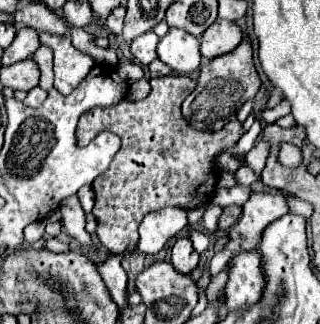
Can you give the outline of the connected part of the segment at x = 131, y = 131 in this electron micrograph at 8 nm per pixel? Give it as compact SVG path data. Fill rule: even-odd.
M188 76L150 78L150 94L144 100L120 100L110 108L92 108L80 116L76 138L78 146L86 146L100 132L120 136L122 146L116 152L110 168L92 182L94 190L94 218L98 222L96 236L112 254L122 254L128 244L138 240L138 226L148 212L164 206L178 206L184 210L206 204L218 182L216 158L234 148L246 132L238 118L230 120L218 132L204 132L192 128L180 114L180 104L196 88L196 80Z

